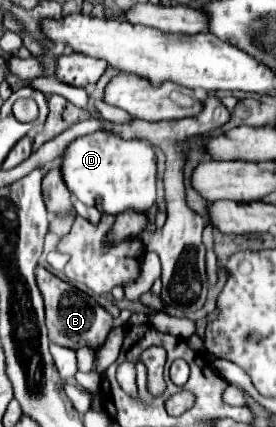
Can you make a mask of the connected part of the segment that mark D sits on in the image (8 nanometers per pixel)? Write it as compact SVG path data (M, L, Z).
M105 132L81 136L61 154L59 170L67 190L103 214L117 216L125 210L143 214L157 198L157 150L145 140L121 140Z

